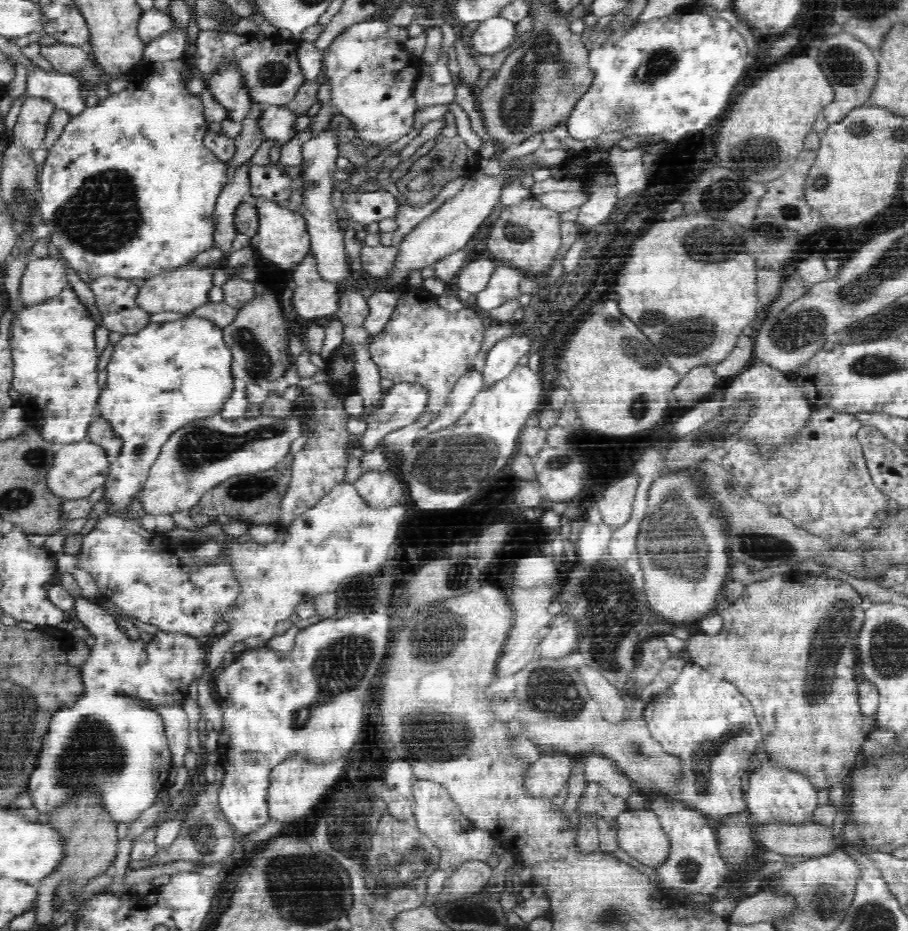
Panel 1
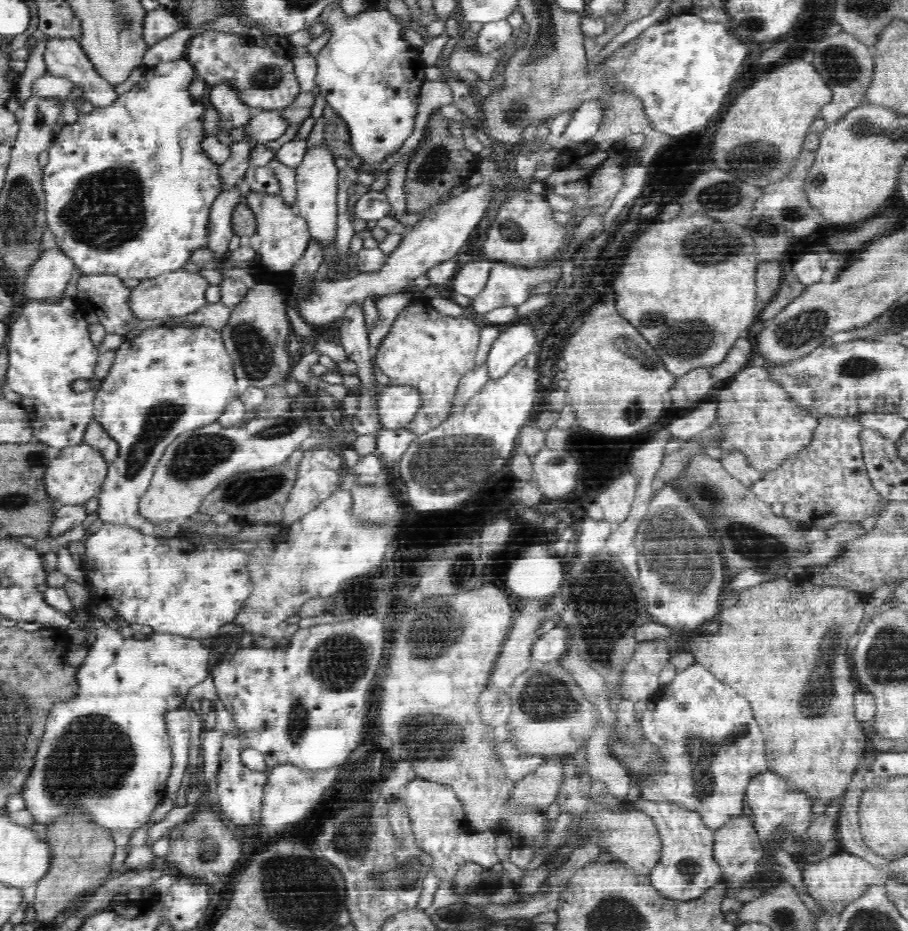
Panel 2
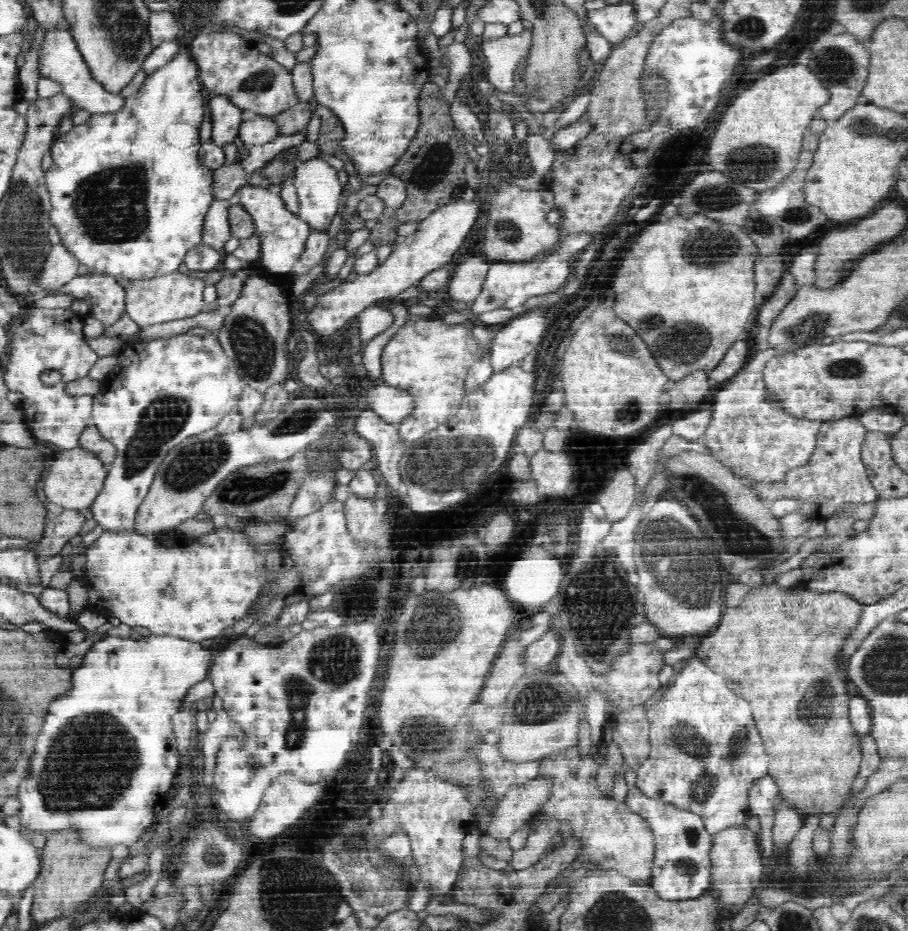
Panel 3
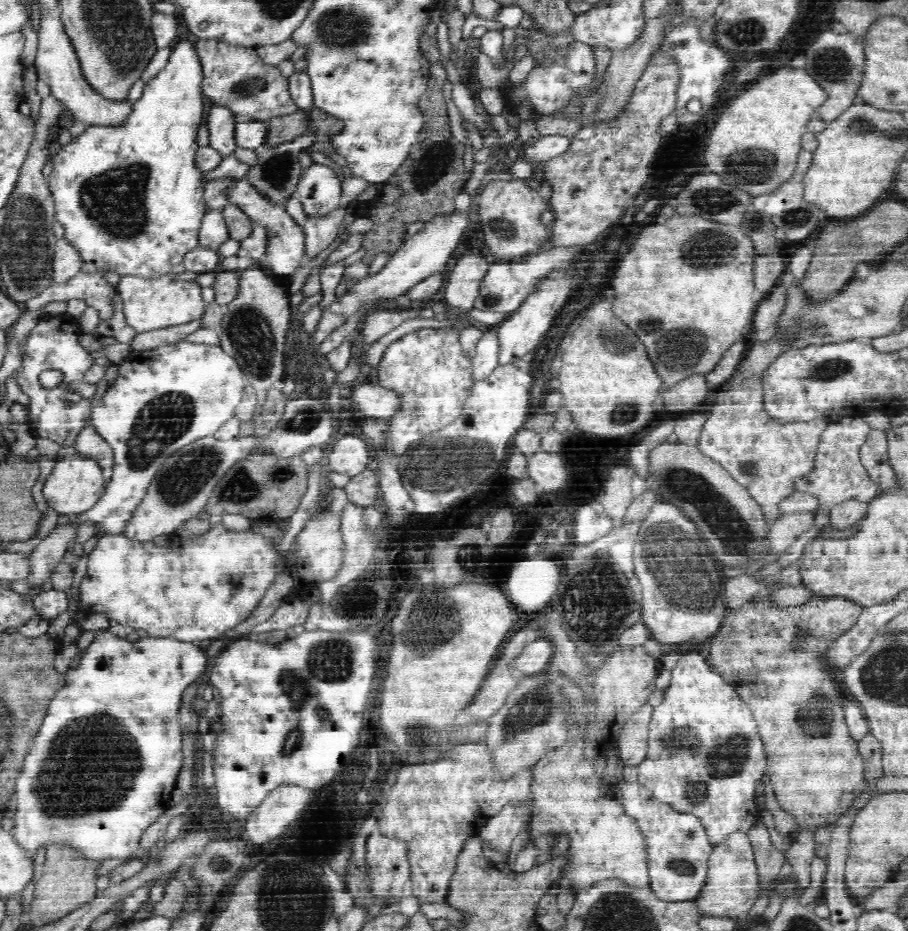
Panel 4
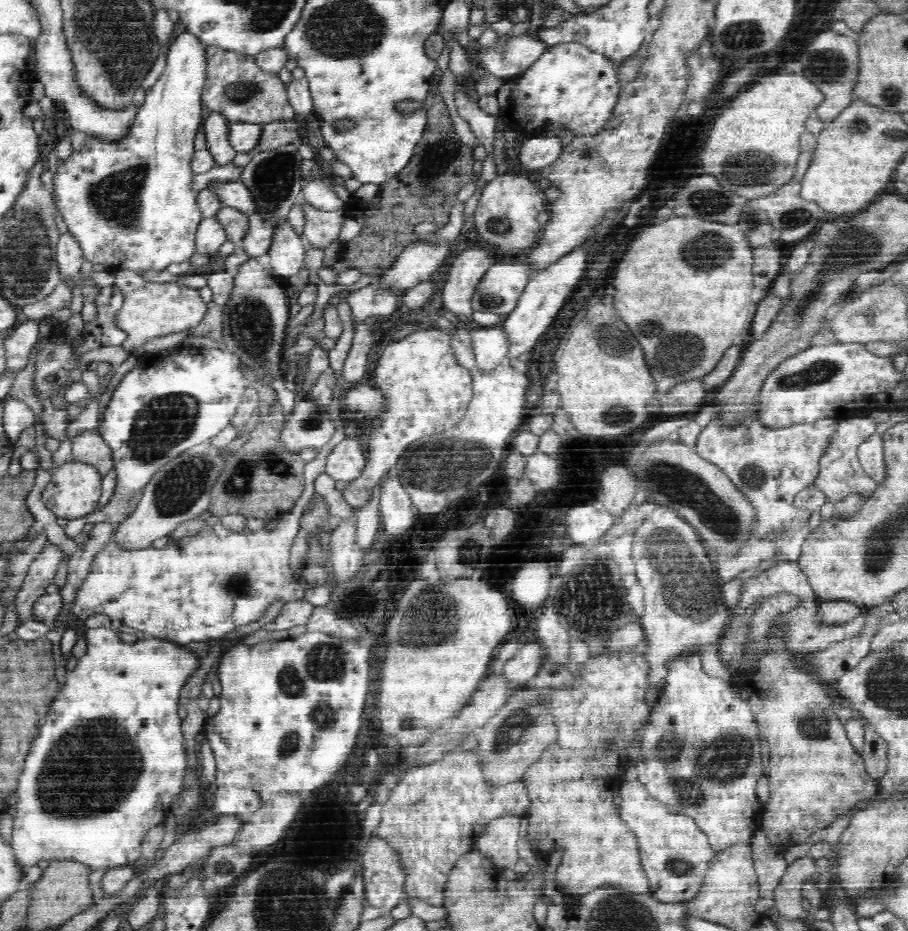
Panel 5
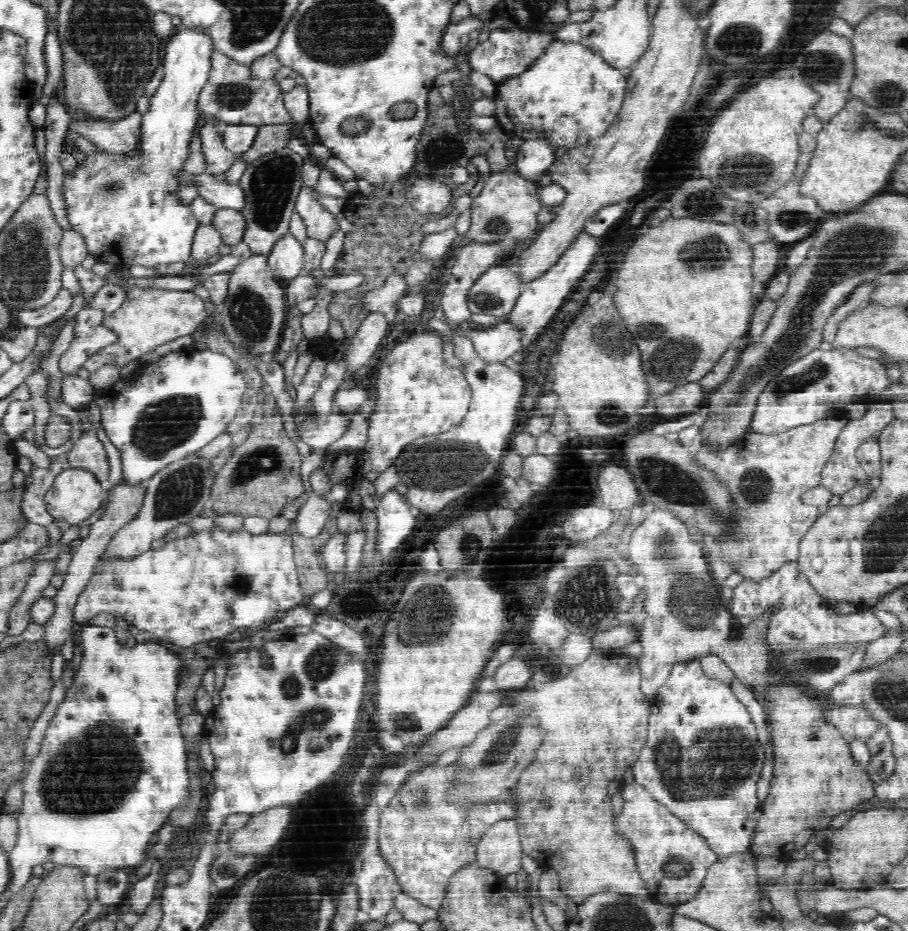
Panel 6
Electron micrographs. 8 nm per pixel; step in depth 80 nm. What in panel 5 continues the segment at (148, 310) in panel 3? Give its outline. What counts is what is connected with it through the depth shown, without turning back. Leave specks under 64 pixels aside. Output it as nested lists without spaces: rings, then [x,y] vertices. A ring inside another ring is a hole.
[[[134,271],[115,273],[115,285],[123,294],[123,305],[116,313],[115,325],[124,332],[126,340],[121,346],[130,355],[135,355],[145,346],[144,342],[150,342],[152,338],[193,329],[208,310],[208,303],[202,301],[198,289],[180,287],[171,282],[151,282]]]

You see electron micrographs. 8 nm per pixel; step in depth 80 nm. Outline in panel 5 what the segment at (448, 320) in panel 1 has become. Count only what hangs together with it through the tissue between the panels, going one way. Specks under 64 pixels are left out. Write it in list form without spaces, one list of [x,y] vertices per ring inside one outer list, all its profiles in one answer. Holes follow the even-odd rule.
[[[442,326],[422,328],[422,332],[416,330],[412,336],[404,337],[404,340],[388,343],[382,357],[378,360],[374,377],[376,387],[386,399],[386,408],[382,416],[375,418],[376,425],[369,434],[367,461],[362,474],[356,480],[350,481],[342,492],[344,500],[354,509],[360,509],[370,500],[374,486],[380,484],[380,478],[386,472],[394,470],[414,441],[456,427],[465,418],[474,391],[472,372],[456,363],[454,353],[450,349],[450,336],[442,332]]]

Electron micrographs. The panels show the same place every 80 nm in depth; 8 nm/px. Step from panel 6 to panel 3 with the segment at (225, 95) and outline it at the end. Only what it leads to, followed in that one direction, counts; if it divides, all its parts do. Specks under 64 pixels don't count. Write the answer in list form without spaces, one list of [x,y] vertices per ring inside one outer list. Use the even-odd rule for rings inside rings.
[[[230,32],[198,33],[191,44],[188,45],[192,60],[196,61],[202,90],[207,96],[211,94],[228,94],[236,106],[244,110],[249,116],[275,116],[296,106],[299,100],[293,86],[290,71],[282,67],[272,57],[263,55],[258,51],[255,43],[247,41],[244,37]]]

